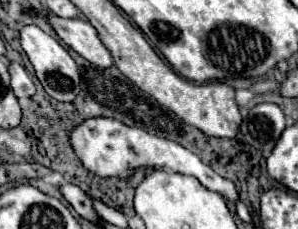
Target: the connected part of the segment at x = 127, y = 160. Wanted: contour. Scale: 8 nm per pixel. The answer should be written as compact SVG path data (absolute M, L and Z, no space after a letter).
M105 116L85 118L81 124L77 124L71 130L69 144L71 144L73 152L77 154L77 158L81 160L83 168L97 174L99 178L125 180L135 170L167 168L167 172L179 172L179 174L195 176L209 190L213 190L213 192L217 192L217 194L221 194L233 202L239 202L239 196L237 196L233 182L221 178L217 172L213 172L211 166L203 164L193 152L189 152L187 148L183 148L181 144L177 144L173 140L149 134L147 130L137 128L137 126L127 126L115 118L105 118Z

